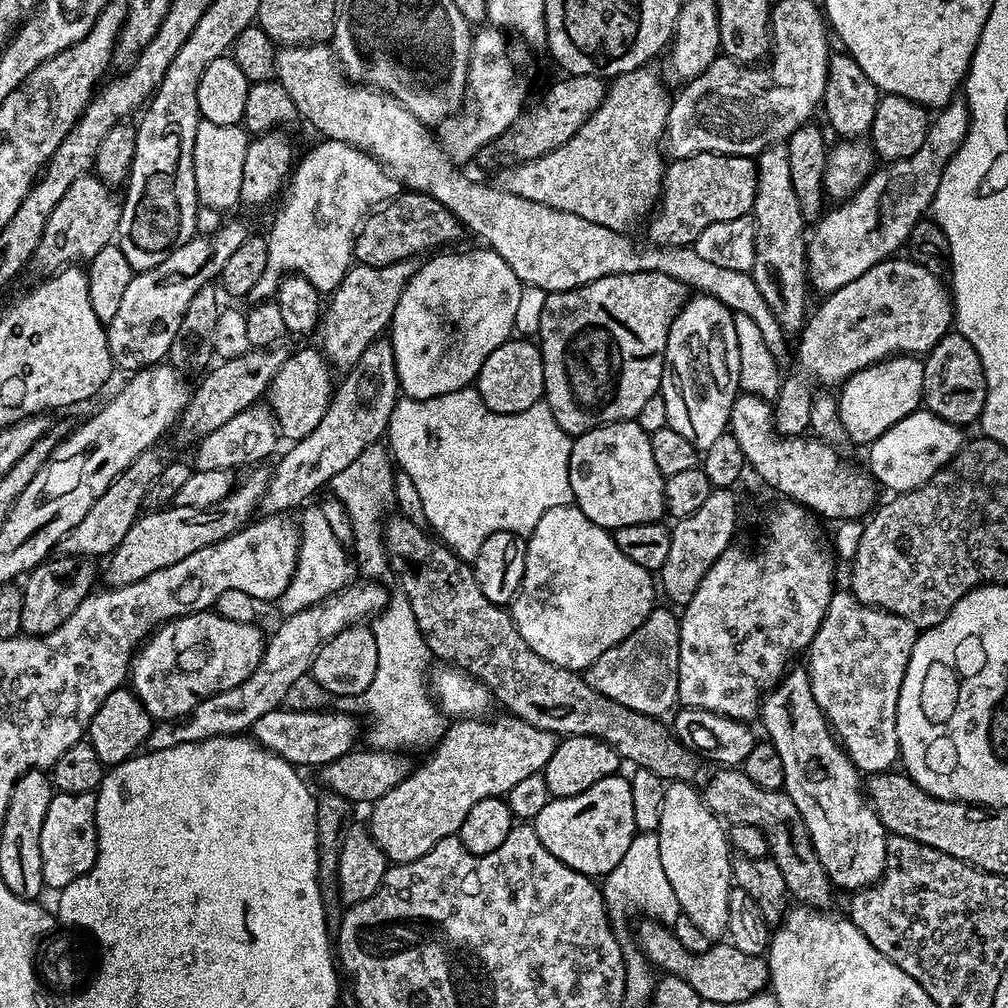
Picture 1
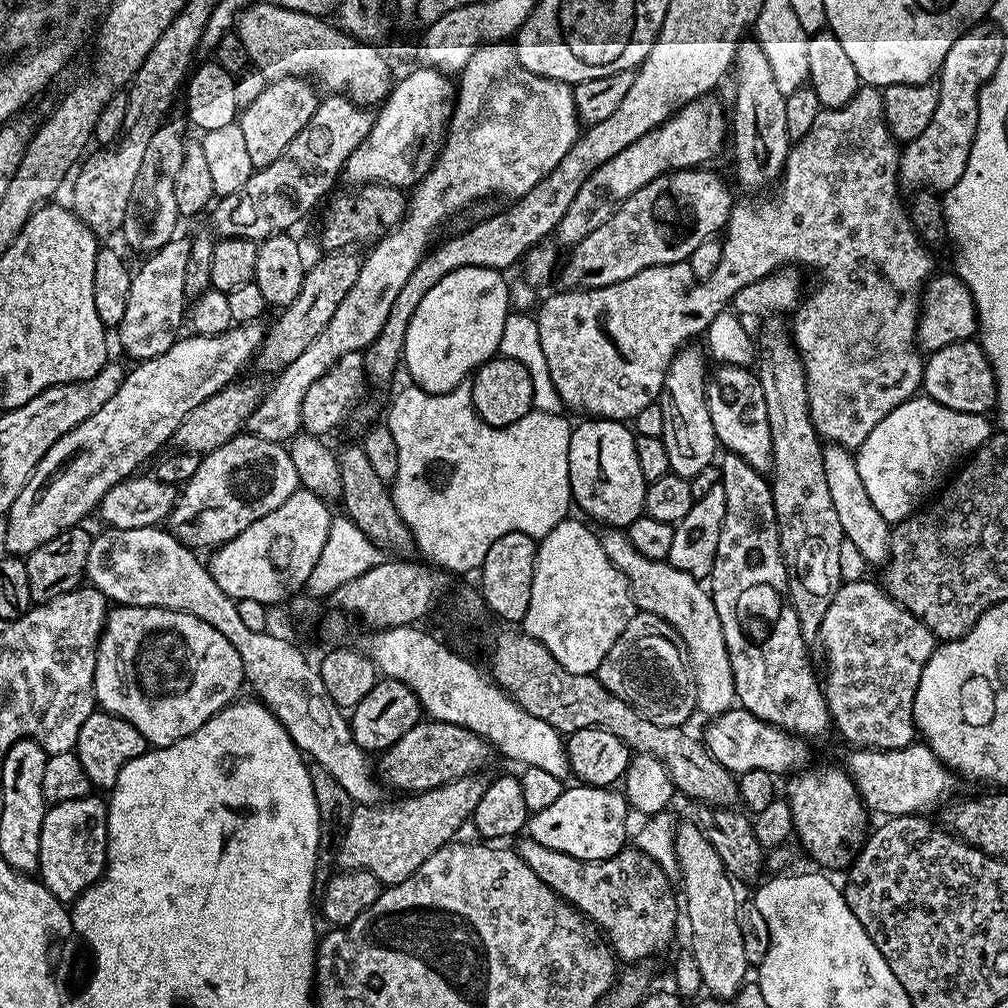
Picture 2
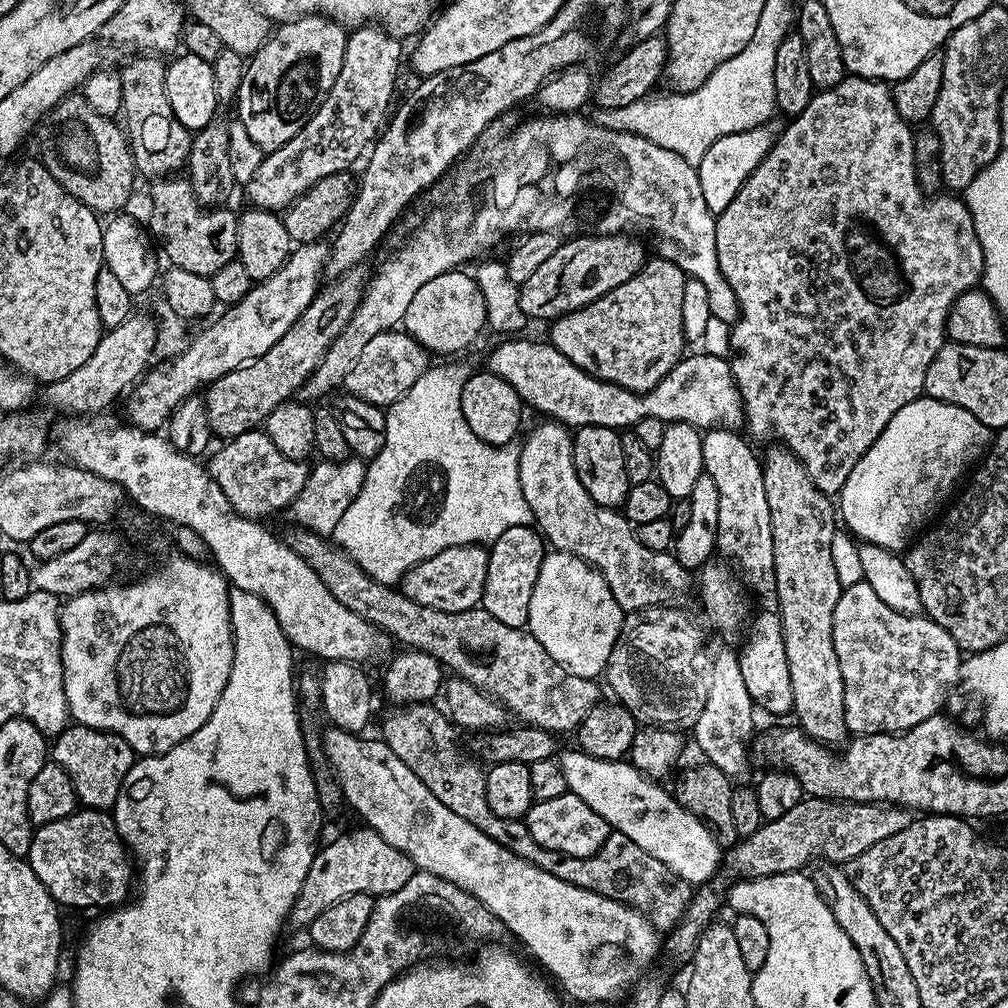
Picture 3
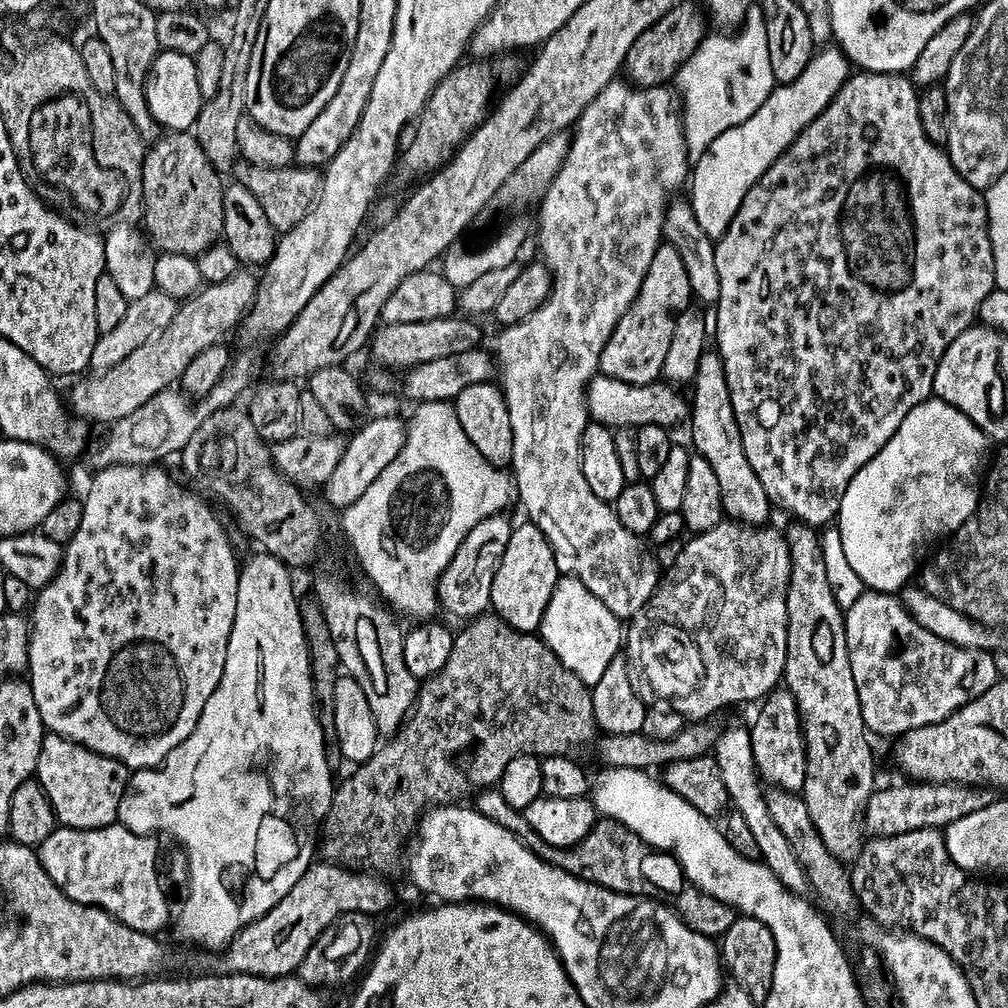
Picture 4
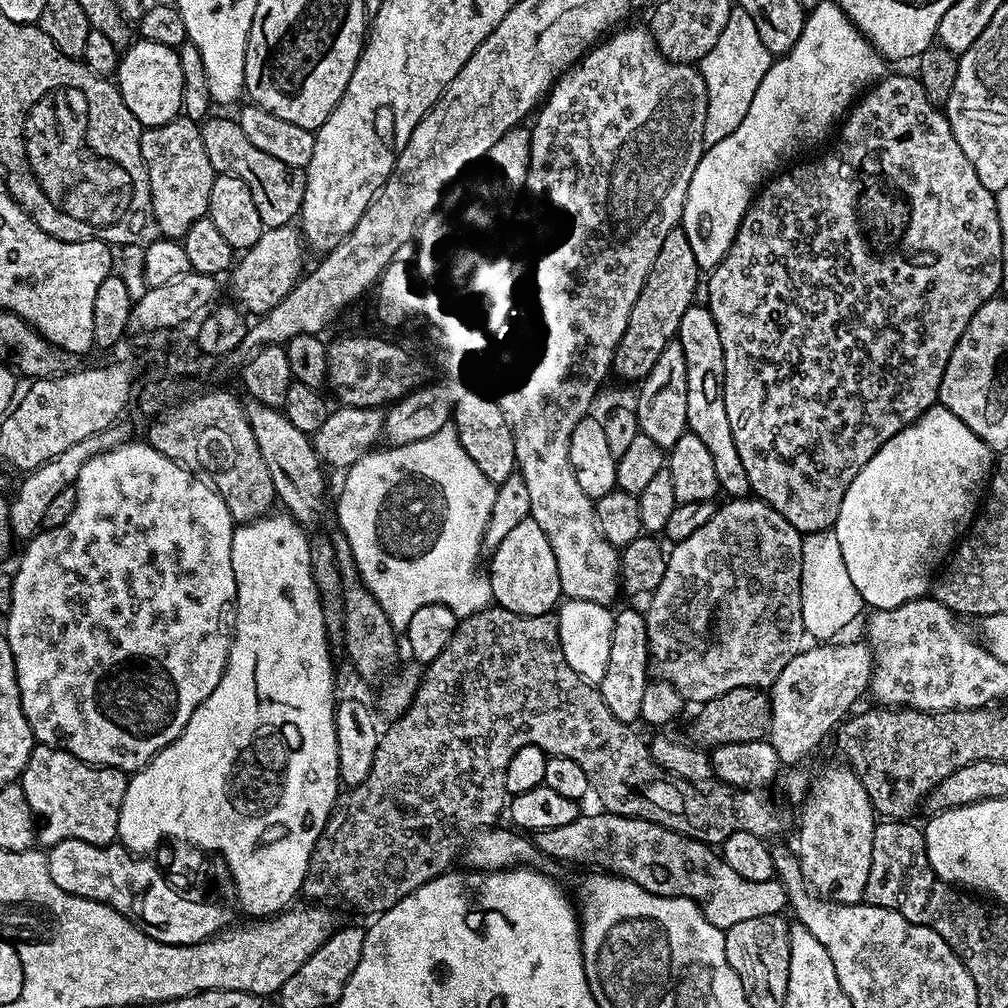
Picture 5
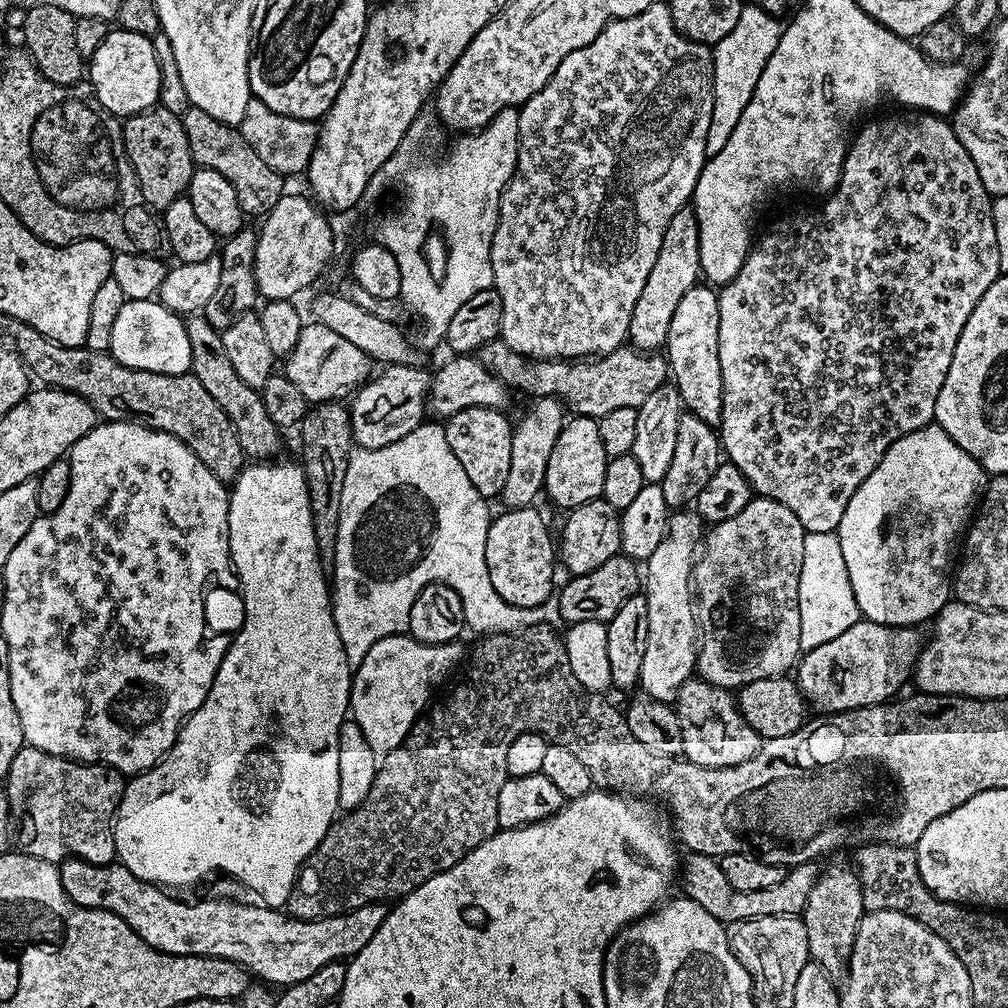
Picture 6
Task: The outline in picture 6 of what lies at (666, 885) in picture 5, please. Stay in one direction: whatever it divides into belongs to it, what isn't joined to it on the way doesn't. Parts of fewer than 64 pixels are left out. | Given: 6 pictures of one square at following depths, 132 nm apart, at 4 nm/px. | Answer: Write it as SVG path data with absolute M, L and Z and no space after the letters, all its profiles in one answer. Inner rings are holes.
M697 852L685 855L682 867L678 872L678 884L684 887L683 895L689 900L698 902L706 914L714 914L721 924L727 926L734 922L753 920L759 916L800 916L810 898L810 890L822 871L819 863L793 864L787 869L778 882L778 886L769 886L767 890L734 890L722 874L722 866L715 856L703 856ZM819 865L819 866L818 866Z

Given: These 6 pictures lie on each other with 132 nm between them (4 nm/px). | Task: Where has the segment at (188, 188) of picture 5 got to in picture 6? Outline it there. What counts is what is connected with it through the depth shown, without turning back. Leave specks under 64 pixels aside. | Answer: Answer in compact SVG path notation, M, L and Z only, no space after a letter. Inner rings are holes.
M149 108L123 121L124 149L132 169L136 171L138 186L142 190L145 205L152 210L170 206L178 197L185 195L194 171L190 146L186 142L184 122L181 117L170 114L170 110Z

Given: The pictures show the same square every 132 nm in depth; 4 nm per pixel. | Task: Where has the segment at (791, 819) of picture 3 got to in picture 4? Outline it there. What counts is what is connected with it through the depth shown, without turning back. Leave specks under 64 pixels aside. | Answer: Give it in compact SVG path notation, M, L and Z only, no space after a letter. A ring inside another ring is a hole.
M903 782L889 788L877 787L864 807L864 827L873 837L906 834L910 830L923 828L947 828L950 822L990 806L998 796L991 788L975 784L926 784L923 782Z

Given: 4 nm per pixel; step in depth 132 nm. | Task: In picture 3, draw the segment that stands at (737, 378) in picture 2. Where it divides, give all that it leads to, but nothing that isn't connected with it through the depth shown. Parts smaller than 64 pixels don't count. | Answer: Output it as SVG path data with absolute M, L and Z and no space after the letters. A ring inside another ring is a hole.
M504 338L501 344L488 356L487 371L494 373L502 382L510 382L514 390L518 390L521 401L540 412L545 412L545 417L559 422L569 429L585 428L586 426L602 426L603 428L615 428L617 430L632 430L642 418L658 418L664 421L665 425L693 424L695 428L707 430L710 428L730 428L740 430L745 427L744 403L740 397L738 386L734 382L731 363L725 357L711 356L709 352L697 351L697 356L685 355L648 392L631 392L617 384L611 384L600 380L597 376L590 375L586 370L574 366L570 358L552 345L551 342L544 344L540 340L518 340L522 338Z

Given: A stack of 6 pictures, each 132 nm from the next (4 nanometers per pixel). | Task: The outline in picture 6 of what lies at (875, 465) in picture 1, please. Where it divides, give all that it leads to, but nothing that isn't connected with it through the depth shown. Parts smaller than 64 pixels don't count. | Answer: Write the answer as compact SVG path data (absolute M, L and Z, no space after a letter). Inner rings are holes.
M935 422L926 425L925 428L907 432L905 436L899 436L888 447L886 454L878 462L878 466L874 466L874 470L866 478L866 482L862 482L862 486L858 486L858 490L854 490L854 494L846 506L846 514L842 514L842 522L838 529L838 535L842 542L842 558L846 558L846 570L850 574L850 586L854 586L854 598L858 602L863 619L893 626L920 626L923 620L929 619L928 621L931 621L944 609L945 604L949 603L950 600L949 580L950 573L954 568L952 551L955 548L957 551L958 545L961 543L962 537L965 535L966 529L969 527L983 497L989 479L989 473L984 471L984 467L974 458L970 458L970 454L966 454L966 450L962 450L962 446L958 446L958 442L954 442L954 438L950 438L950 434L946 434L946 430L942 430L940 425Z

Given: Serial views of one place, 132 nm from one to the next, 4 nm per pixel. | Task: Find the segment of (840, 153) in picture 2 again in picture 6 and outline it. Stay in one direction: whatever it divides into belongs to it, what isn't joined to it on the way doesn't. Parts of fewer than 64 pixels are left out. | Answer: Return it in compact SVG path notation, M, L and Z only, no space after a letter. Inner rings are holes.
M931 114L905 116L908 116L905 120L872 120L868 125L865 123L851 141L848 156L844 159L844 169L840 175L840 181L837 182L831 195L825 199L829 200L817 212L796 212L793 216L782 217L761 240L759 237L749 247L748 256L742 262L740 273L728 284L723 285L718 292L720 297L718 302L718 362L722 366L722 418L718 425L718 435L723 455L734 466L738 466L738 470L742 470L742 474L746 474L746 482L750 482L752 491L757 497L776 500L782 506L786 506L786 510L790 510L794 514L794 518L798 518L798 522L802 522L805 533L836 532L842 522L842 514L846 514L846 506L850 502L854 490L858 490L858 486L862 486L862 482L866 482L866 478L874 470L874 466L878 466L878 462L886 454L888 447L899 436L905 436L907 432L925 428L926 425L933 423L934 406L938 402L938 390L942 390L942 382L946 382L946 370L950 370L950 358L954 358L954 346L958 346L962 326L966 326L966 318L970 318L970 314L974 310L974 306L978 306L982 294L986 294L986 290L990 290L992 283L1002 274L998 238L992 217L993 197L988 195L986 186L982 186L982 178L978 178L978 166L974 166L970 154L966 154L966 146L962 146L962 142L956 137L955 127L942 116ZM685 206L678 210L678 214L674 214L674 218L670 218L666 234L662 234L658 258L654 258L654 266L650 266L650 278L646 278L646 286L642 286L638 302L634 302L634 314L630 314L628 327L631 347L641 352L656 352L667 345L670 318L674 318L674 310L678 310L682 294L697 287L700 275L700 235L696 209Z

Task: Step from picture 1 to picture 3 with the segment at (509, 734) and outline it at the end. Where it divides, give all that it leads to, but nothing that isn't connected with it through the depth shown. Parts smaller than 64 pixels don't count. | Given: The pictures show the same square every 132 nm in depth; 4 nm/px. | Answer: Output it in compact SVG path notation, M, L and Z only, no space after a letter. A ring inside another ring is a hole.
M359 827L317 851L302 882L302 890L292 904L291 923L310 925L322 910L334 906L334 902L342 898L350 898L350 894L379 898L389 896L394 890L402 890L402 886L410 882L414 871L412 860L402 854L402 850L390 846L390 842L386 842L386 838L379 836L372 827Z

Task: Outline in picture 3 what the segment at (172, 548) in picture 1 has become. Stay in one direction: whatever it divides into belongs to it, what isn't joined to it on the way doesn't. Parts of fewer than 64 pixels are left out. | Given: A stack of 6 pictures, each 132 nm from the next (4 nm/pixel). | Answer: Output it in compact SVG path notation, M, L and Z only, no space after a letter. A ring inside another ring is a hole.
M253 430L251 432L243 432L233 438L233 440L221 443L221 448L216 453L211 453L212 461L207 461L206 467L209 474L214 478L214 482L218 482L218 486L222 486L222 490L228 499L228 505L232 507L232 511L240 516L245 516L251 520L260 520L268 516L271 512L276 512L279 508L287 509L298 498L298 494L302 494L302 486L306 486L309 465L302 460L294 458L286 458L282 454L282 450L278 450L278 446L274 446L274 442L270 442L270 438L263 430Z

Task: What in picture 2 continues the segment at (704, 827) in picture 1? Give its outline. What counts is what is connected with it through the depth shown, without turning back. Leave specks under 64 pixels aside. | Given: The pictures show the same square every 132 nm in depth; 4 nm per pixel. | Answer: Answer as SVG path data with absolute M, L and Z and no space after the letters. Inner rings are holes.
M689 822L689 824L681 823L679 828L675 832L675 863L680 863L680 876L684 879L684 904L682 900L682 908L688 911L688 928L692 931L692 944L690 944L690 950L694 954L694 962L698 962L698 971L702 974L703 991L707 993L709 997L726 1001L730 1000L736 993L745 985L746 977L744 975L750 972L750 966L746 962L746 949L742 947L742 930L738 930L738 918L736 917L736 909L738 907L738 899L736 900L736 888L733 877L728 875L726 869L724 869L724 863L722 858L718 858L718 854L714 850L714 846L704 837L704 831L695 823Z

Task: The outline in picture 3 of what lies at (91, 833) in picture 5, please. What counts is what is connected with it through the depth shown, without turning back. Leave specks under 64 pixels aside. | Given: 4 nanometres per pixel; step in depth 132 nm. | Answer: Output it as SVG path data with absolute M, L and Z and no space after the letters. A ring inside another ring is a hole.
M78 723L65 728L51 741L50 756L54 763L66 770L76 791L77 801L83 807L101 810L115 809L118 790L122 790L126 774L138 760L126 738Z

